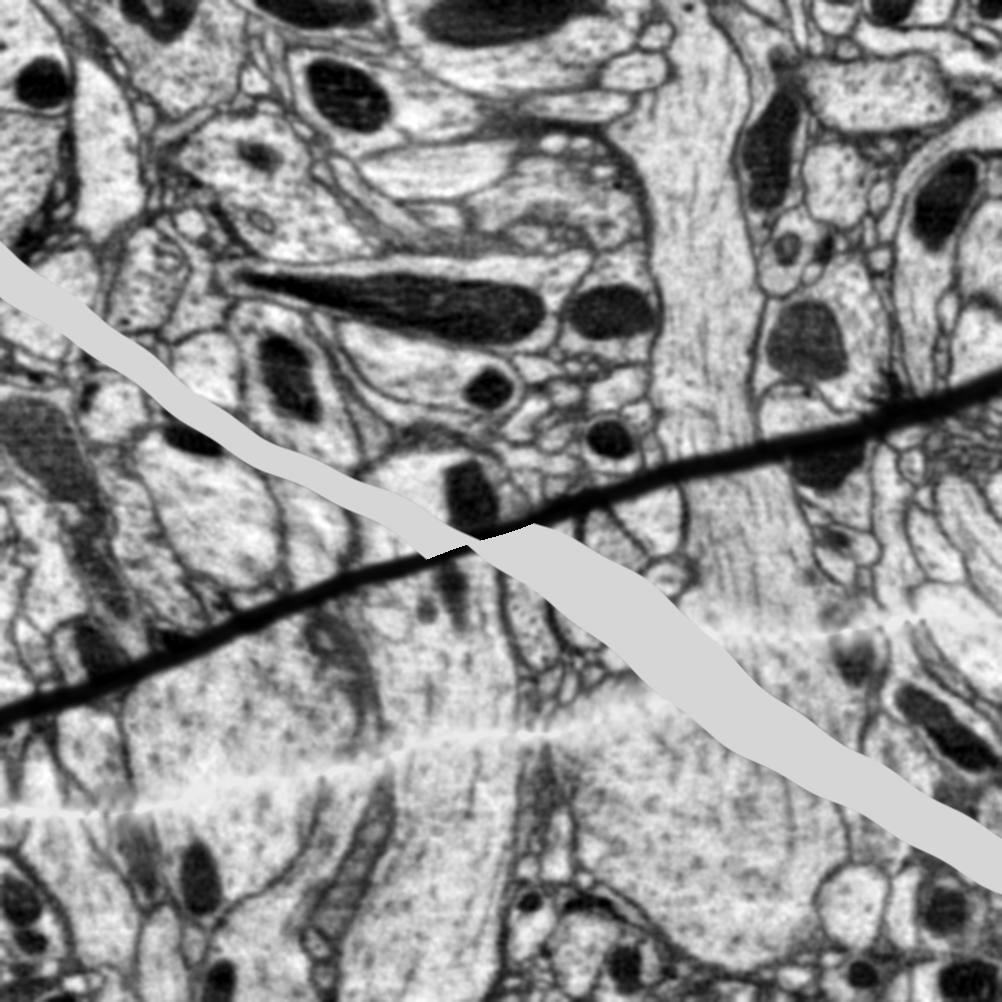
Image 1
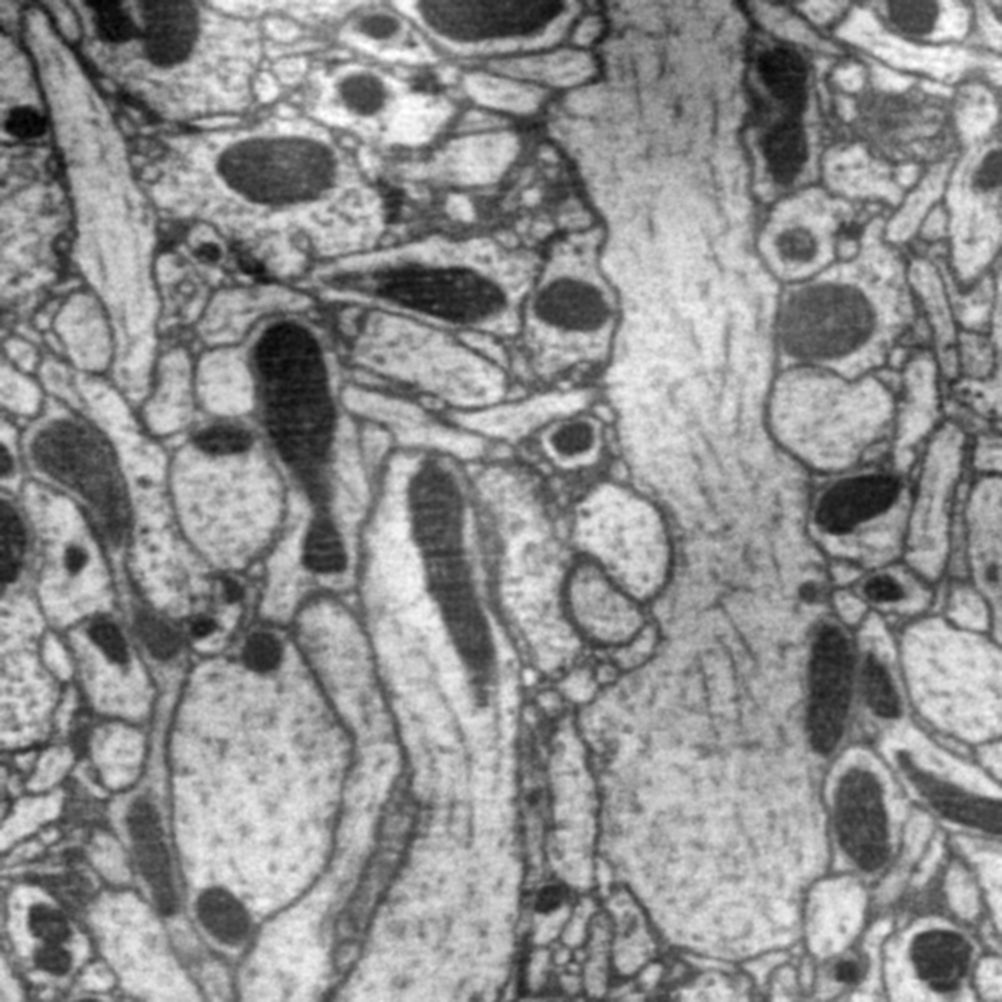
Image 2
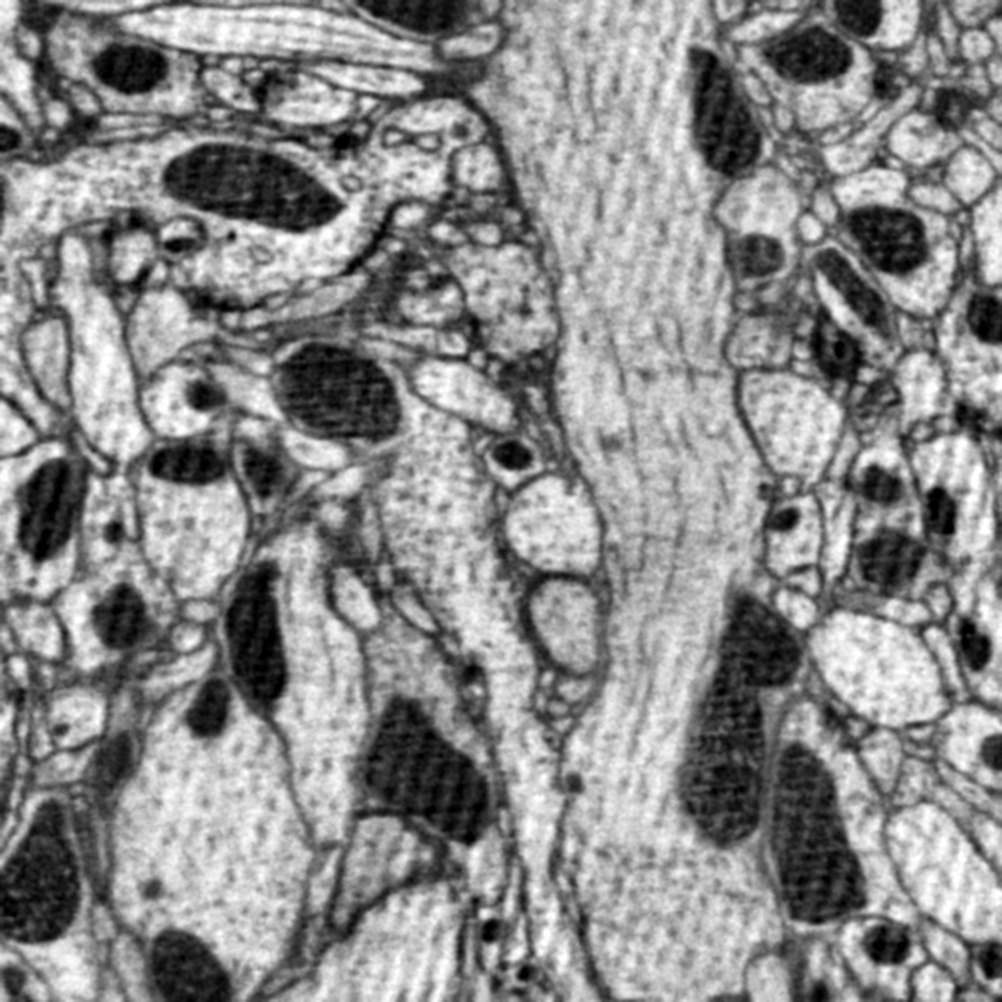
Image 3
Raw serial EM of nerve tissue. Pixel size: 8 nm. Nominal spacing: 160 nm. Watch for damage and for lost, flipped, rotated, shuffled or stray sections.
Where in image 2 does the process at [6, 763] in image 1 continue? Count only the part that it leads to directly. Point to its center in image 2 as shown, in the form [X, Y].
[54, 762]

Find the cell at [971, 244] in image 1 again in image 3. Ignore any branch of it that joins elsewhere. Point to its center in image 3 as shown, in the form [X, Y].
[969, 176]

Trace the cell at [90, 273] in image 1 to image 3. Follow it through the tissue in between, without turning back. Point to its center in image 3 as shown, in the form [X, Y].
[45, 345]

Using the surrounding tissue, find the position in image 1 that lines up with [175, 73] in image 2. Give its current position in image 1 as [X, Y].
[182, 52]

